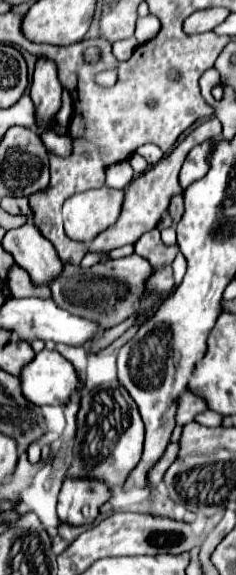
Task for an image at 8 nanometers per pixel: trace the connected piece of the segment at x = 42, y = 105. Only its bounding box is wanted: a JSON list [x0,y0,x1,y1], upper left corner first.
[30,59,68,135]

